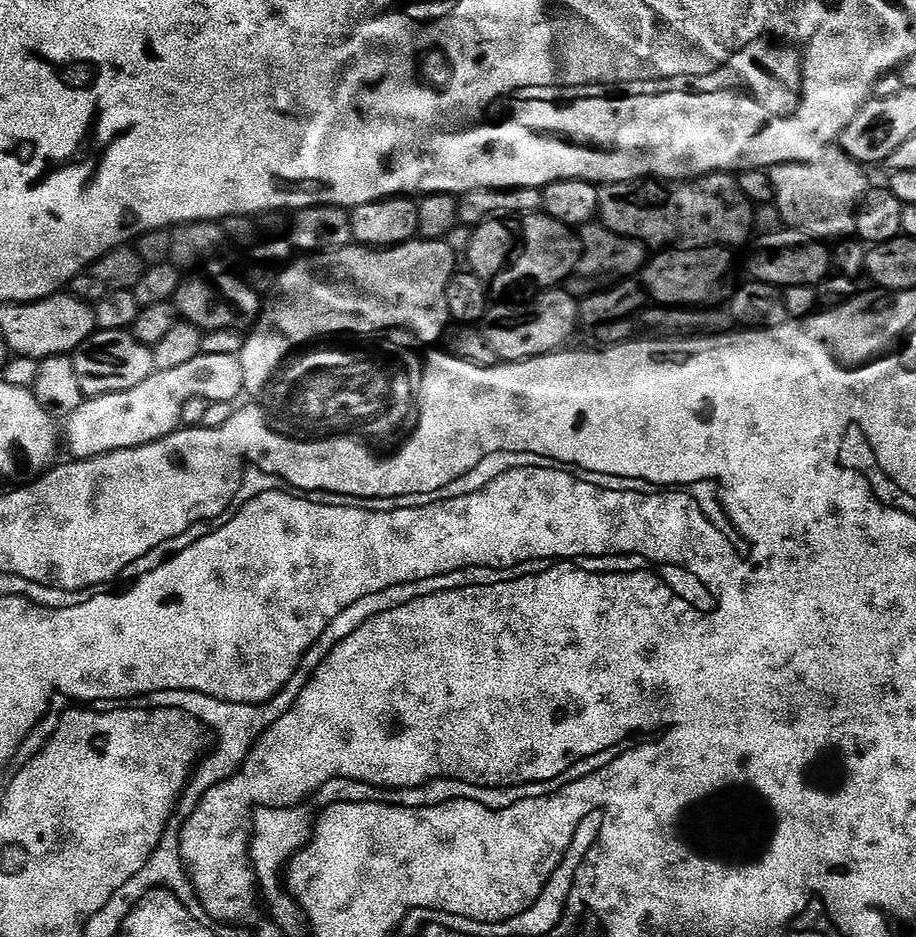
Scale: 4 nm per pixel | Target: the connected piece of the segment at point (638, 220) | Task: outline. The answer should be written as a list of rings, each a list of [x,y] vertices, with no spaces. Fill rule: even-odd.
[[[709,174],[691,180],[628,180],[625,184],[605,184],[598,198],[599,223],[614,234],[636,240],[652,250],[669,246],[729,246],[740,244],[754,232],[754,206],[742,194],[732,174]]]

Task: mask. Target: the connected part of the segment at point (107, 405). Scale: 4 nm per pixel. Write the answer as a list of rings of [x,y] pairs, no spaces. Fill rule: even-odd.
[[[201,352],[198,358],[177,366],[175,370],[155,371],[146,382],[138,382],[134,390],[118,394],[93,396],[85,399],[83,404],[65,419],[66,444],[72,460],[93,460],[95,456],[107,456],[109,452],[121,452],[127,448],[141,448],[156,440],[164,440],[180,428],[182,406],[194,398],[202,398],[209,404],[232,404],[244,392],[242,366],[237,357],[230,354],[206,354]]]

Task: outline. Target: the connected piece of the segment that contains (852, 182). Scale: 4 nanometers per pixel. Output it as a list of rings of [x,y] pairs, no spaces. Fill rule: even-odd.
[[[829,150],[817,160],[779,164],[767,169],[774,186],[774,203],[789,229],[819,242],[839,242],[856,230],[856,208],[870,187],[863,167],[839,150]]]

